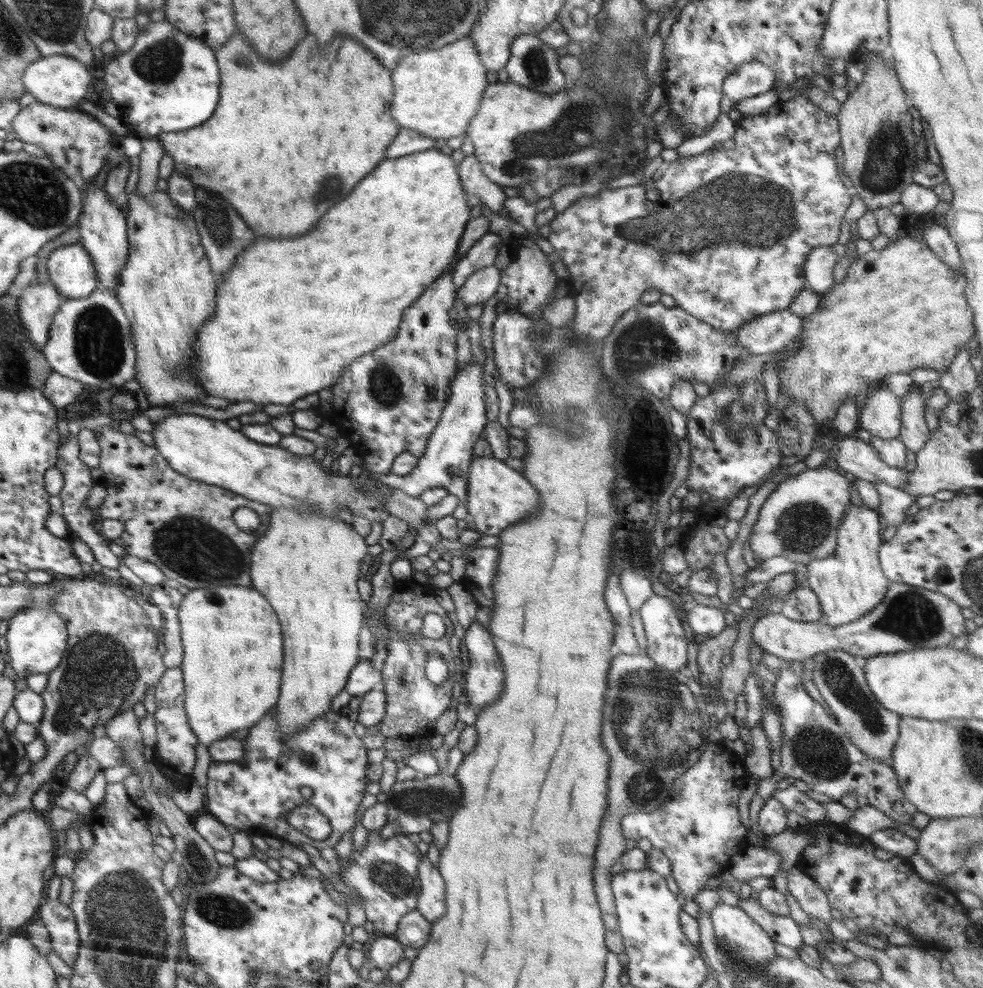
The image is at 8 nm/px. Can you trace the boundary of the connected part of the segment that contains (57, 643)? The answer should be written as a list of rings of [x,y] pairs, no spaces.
[[[28,607],[22,609],[8,620],[10,626],[6,632],[10,666],[16,673],[16,680],[27,680],[30,674],[51,673],[65,659],[67,641],[67,623],[60,614],[51,608]]]

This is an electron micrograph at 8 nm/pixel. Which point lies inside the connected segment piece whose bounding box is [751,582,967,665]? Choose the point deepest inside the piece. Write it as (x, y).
(909, 618)

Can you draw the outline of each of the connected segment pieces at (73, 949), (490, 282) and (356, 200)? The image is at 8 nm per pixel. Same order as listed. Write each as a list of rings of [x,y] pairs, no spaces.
[[[48,899],[40,908],[40,920],[50,933],[51,950],[74,970],[78,957],[79,936],[71,908],[58,899]]]
[[[495,265],[487,266],[472,274],[462,288],[456,292],[467,306],[485,303],[498,289],[501,271]]]
[[[428,150],[410,154],[393,160],[384,160],[372,174],[368,174],[342,202],[332,206],[328,214],[324,214],[318,224],[316,232],[310,230],[308,234],[296,238],[258,238],[252,246],[248,246],[242,254],[238,254],[236,262],[229,272],[222,276],[220,282],[216,282],[216,307],[212,315],[202,323],[196,341],[194,341],[194,376],[196,384],[202,386],[202,390],[208,396],[224,398],[234,403],[254,402],[257,405],[269,404],[293,404],[298,398],[304,398],[308,394],[318,393],[328,389],[340,380],[344,367],[352,364],[354,360],[363,354],[372,352],[375,348],[391,341],[398,333],[400,323],[406,310],[428,286],[439,278],[444,270],[450,269],[450,265],[456,260],[456,249],[460,243],[460,237],[470,221],[470,208],[467,206],[468,194],[461,188],[457,174],[458,164],[452,161],[440,150]]]

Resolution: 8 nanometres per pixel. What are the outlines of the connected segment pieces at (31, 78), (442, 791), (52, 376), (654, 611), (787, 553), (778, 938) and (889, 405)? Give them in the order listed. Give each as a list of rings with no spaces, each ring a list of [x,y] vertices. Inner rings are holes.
[[[55,54],[49,57],[41,56],[28,66],[23,77],[24,86],[37,98],[36,102],[44,103],[58,108],[72,108],[72,104],[78,104],[78,100],[84,98],[92,82],[92,76],[88,72],[88,66],[84,66],[77,58],[68,55]]]
[[[439,770],[437,774],[425,775],[420,778],[396,781],[385,801],[388,810],[386,824],[378,830],[380,839],[388,839],[394,835],[419,834],[429,831],[434,823],[438,821],[450,822],[452,813],[456,811],[458,800],[462,794],[460,784],[456,776],[448,775],[446,771]]]
[[[51,371],[42,388],[44,397],[52,402],[56,408],[68,406],[82,392],[85,384],[56,371]]]
[[[653,594],[642,606],[639,608],[642,623],[644,623],[644,632],[646,632],[646,640],[648,647],[644,651],[645,654],[652,658],[652,661],[670,671],[686,670],[687,666],[687,645],[688,641],[685,638],[681,620],[677,615],[675,605],[668,597],[658,596]]]
[[[826,465],[806,468],[781,482],[759,510],[748,537],[750,548],[762,560],[790,560],[805,570],[812,559],[822,559],[836,547],[836,529],[850,504],[850,481]]]
[[[752,898],[740,899],[737,907],[752,917],[754,922],[757,922],[775,943],[779,942],[796,950],[799,950],[804,944],[800,929],[792,917],[774,915],[764,909],[759,900]]]
[[[888,388],[868,393],[860,412],[859,427],[870,435],[883,439],[896,439],[902,429],[902,401]]]

